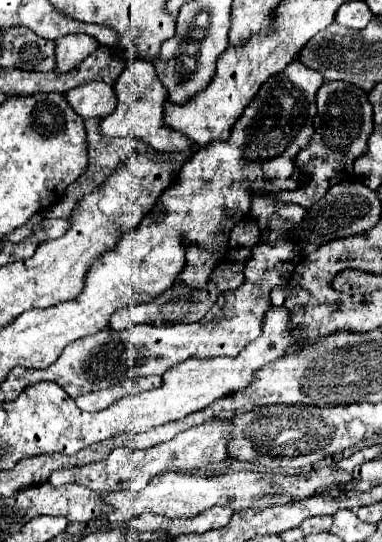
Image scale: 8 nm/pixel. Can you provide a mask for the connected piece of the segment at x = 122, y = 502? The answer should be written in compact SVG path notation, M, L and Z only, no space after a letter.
M324 467L318 471L312 471L308 475L280 475L280 473L260 473L260 471L238 471L238 473L226 473L226 475L216 475L216 477L194 477L194 475L178 475L178 473L168 473L168 475L158 475L144 487L142 491L116 491L108 493L108 503L112 511L106 515L110 523L130 523L138 515L152 511L158 515L164 515L168 519L178 519L178 517L194 517L206 509L212 509L216 505L226 505L234 511L244 511L244 509L260 509L260 507L272 507L272 505L284 505L292 501L300 501L310 497L318 489L326 489L330 485L344 487L346 483L352 481L352 475L344 471L336 471L334 467Z

